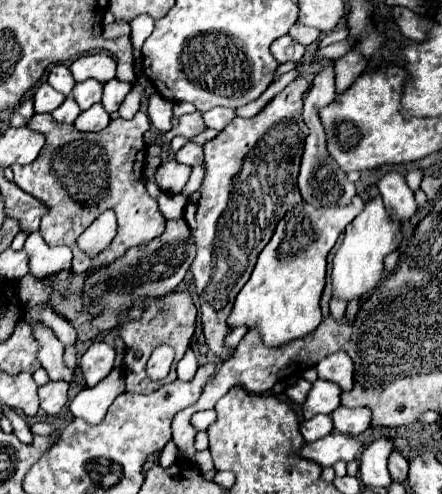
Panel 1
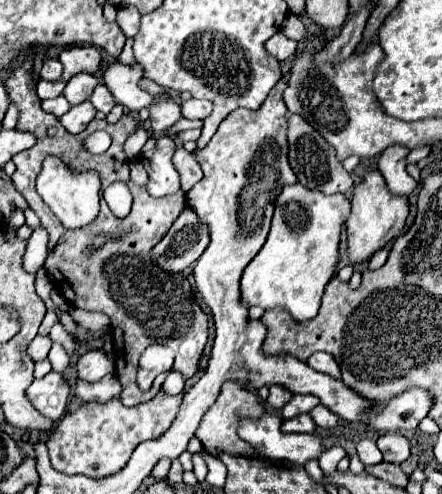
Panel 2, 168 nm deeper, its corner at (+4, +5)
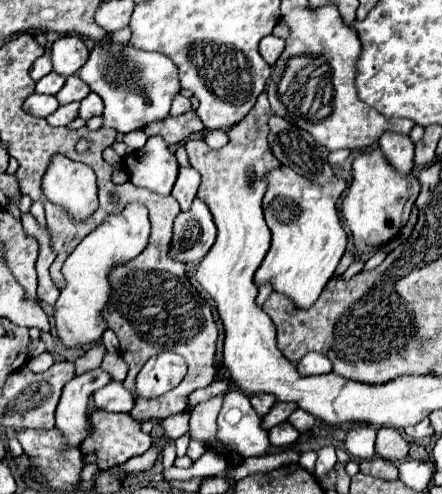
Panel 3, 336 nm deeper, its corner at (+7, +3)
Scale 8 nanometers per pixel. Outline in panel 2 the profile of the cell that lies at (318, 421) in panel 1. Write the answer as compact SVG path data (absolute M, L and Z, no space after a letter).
M303 413L303 415L295 417L295 419L283 421L281 429L285 433L313 433L315 431L315 423L313 423L313 419L311 419L309 413Z

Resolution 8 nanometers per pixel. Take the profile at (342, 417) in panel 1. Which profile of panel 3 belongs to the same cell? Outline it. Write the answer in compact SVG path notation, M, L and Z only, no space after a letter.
M296 409L296 411L288 417L288 423L290 423L292 427L296 427L300 433L304 433L304 431L310 431L310 429L312 429L314 417L312 417L310 413L302 411L302 409Z

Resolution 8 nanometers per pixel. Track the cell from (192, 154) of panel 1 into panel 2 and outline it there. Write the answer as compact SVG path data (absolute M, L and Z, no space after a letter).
M183 147L175 151L173 163L175 163L175 167L177 167L179 173L181 173L181 187L183 187L183 191L187 193L187 191L203 177L203 171L201 171L197 159L193 157L193 153L189 153L189 151L183 149Z

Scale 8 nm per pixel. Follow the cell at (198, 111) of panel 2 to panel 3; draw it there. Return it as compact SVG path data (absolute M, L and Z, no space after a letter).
M178 93L178 95L174 97L174 101L172 101L170 115L172 115L172 117L176 117L176 115L182 115L182 113L186 113L186 111L190 111L190 109L192 109L192 107L190 107L190 99Z

